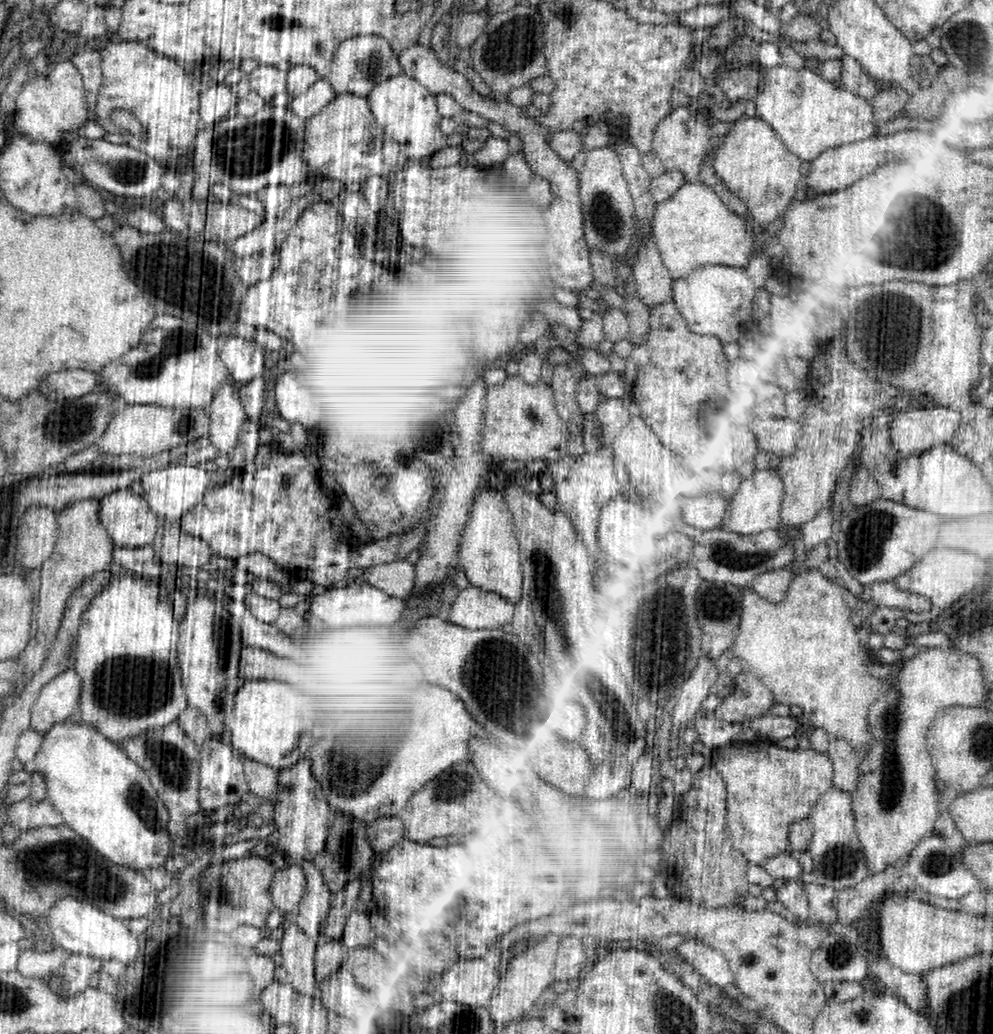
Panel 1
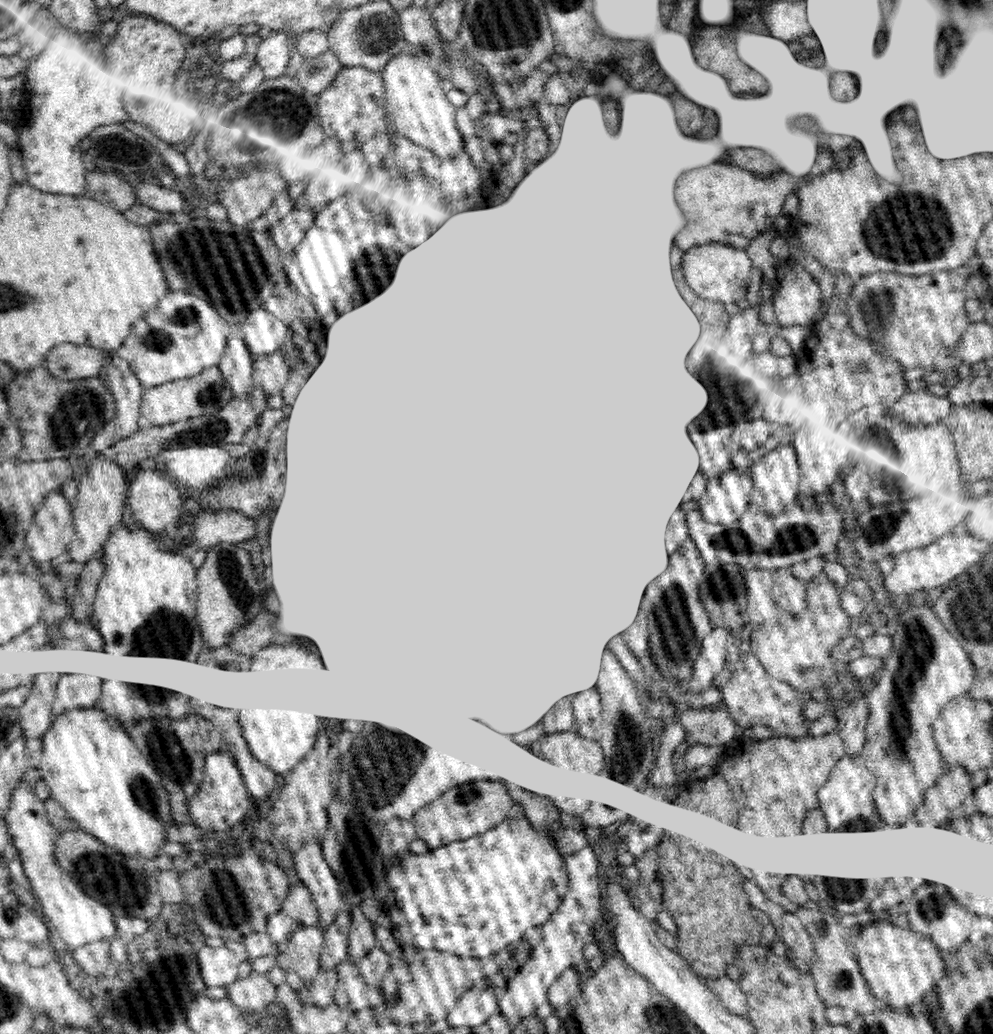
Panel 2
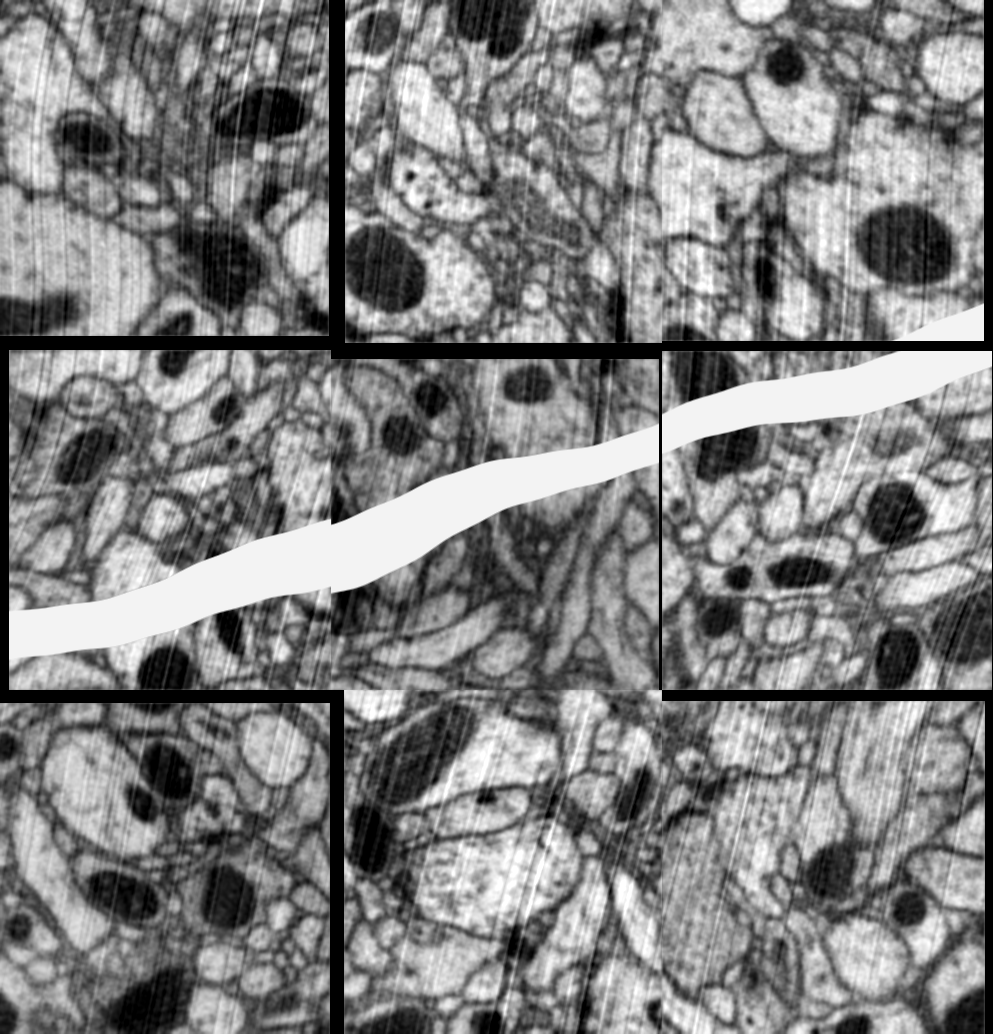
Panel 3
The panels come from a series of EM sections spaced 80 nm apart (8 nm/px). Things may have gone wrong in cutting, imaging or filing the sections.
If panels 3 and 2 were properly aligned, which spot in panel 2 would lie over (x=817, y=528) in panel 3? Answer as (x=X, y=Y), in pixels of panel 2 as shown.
(x=817, y=484)

